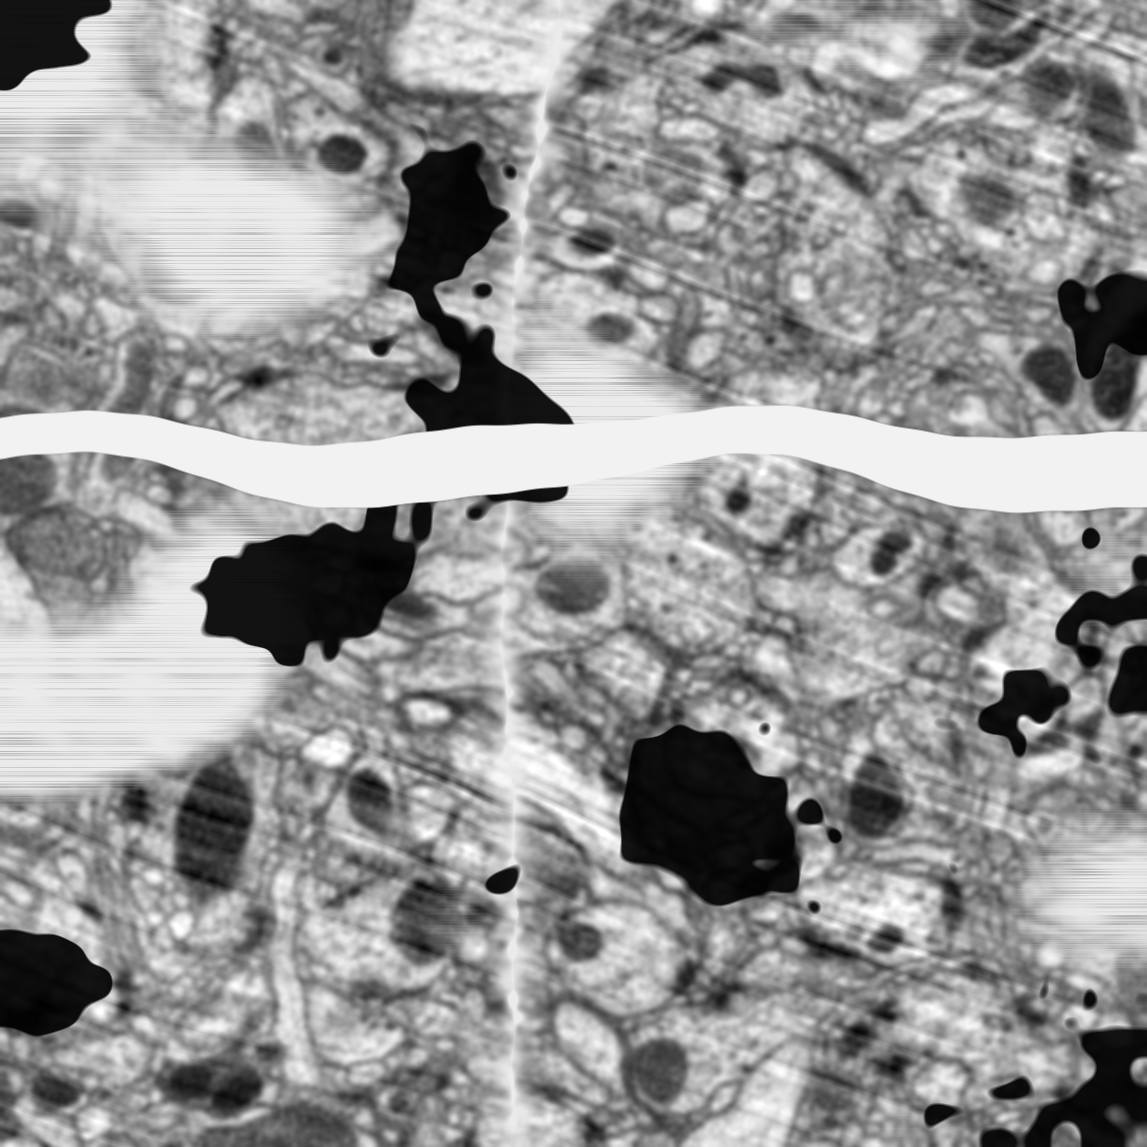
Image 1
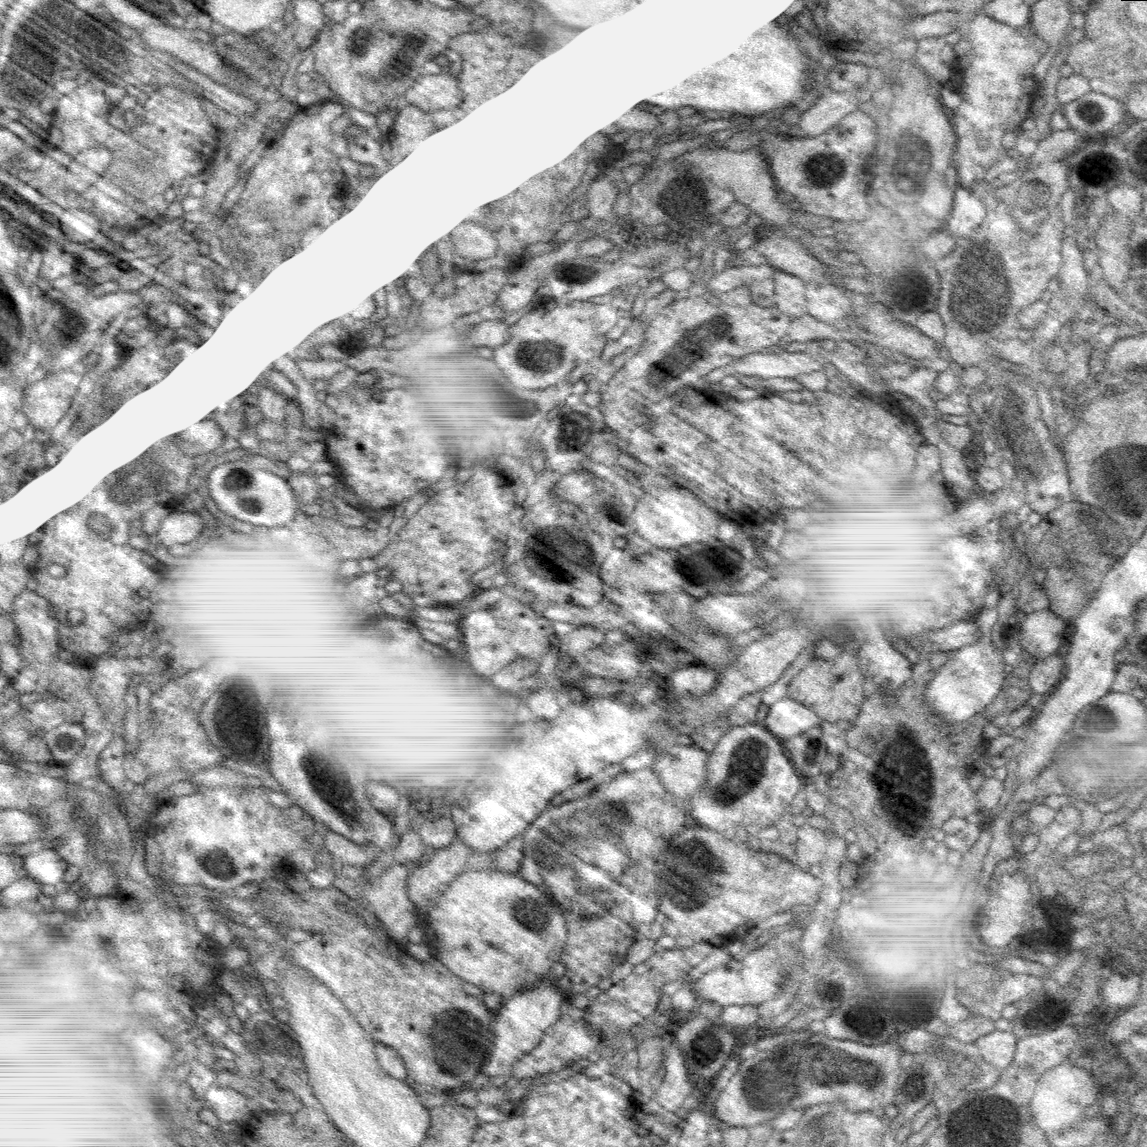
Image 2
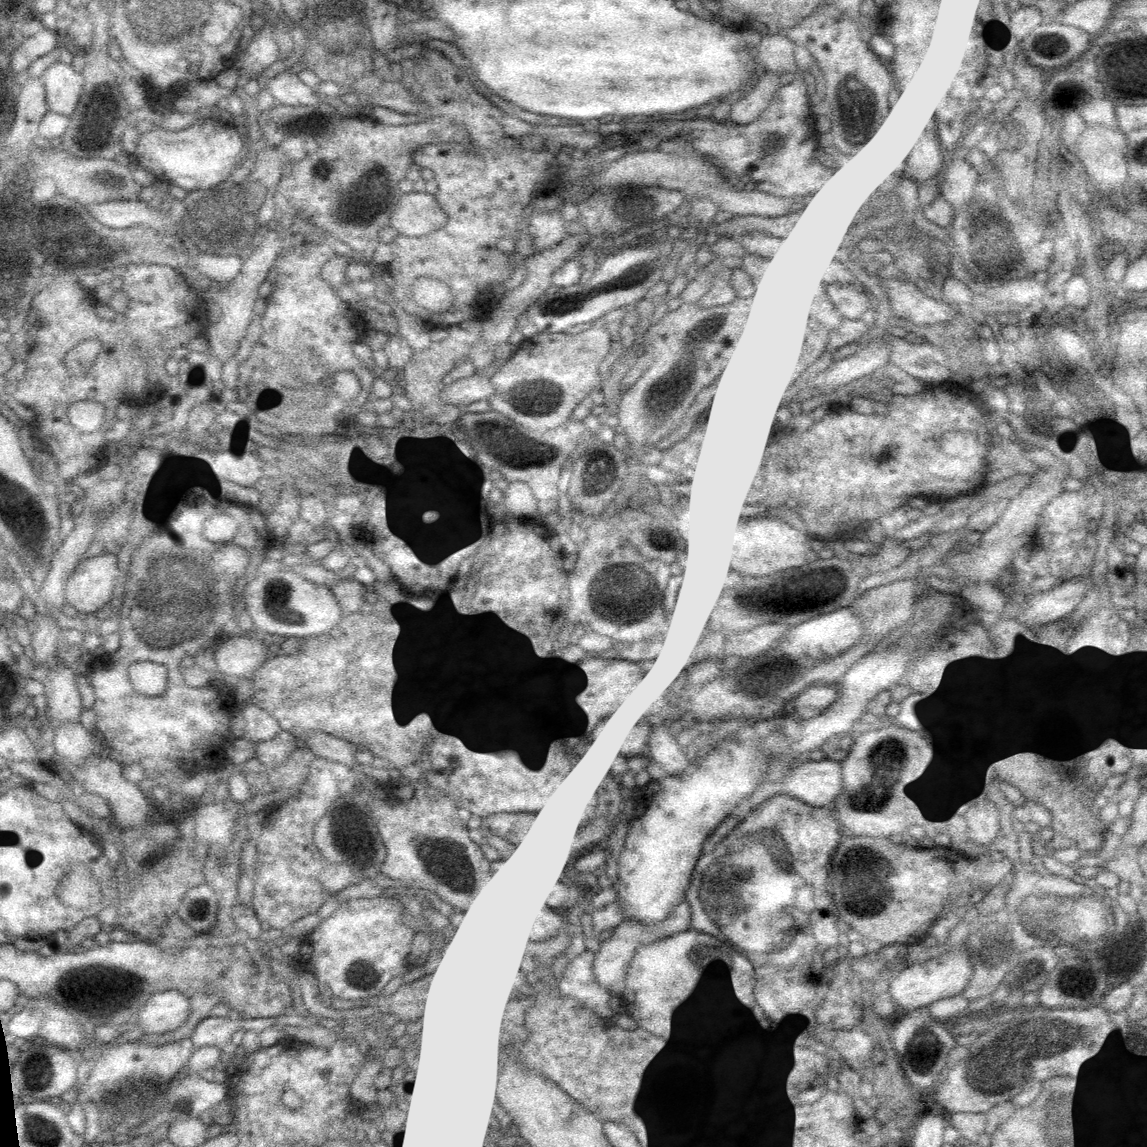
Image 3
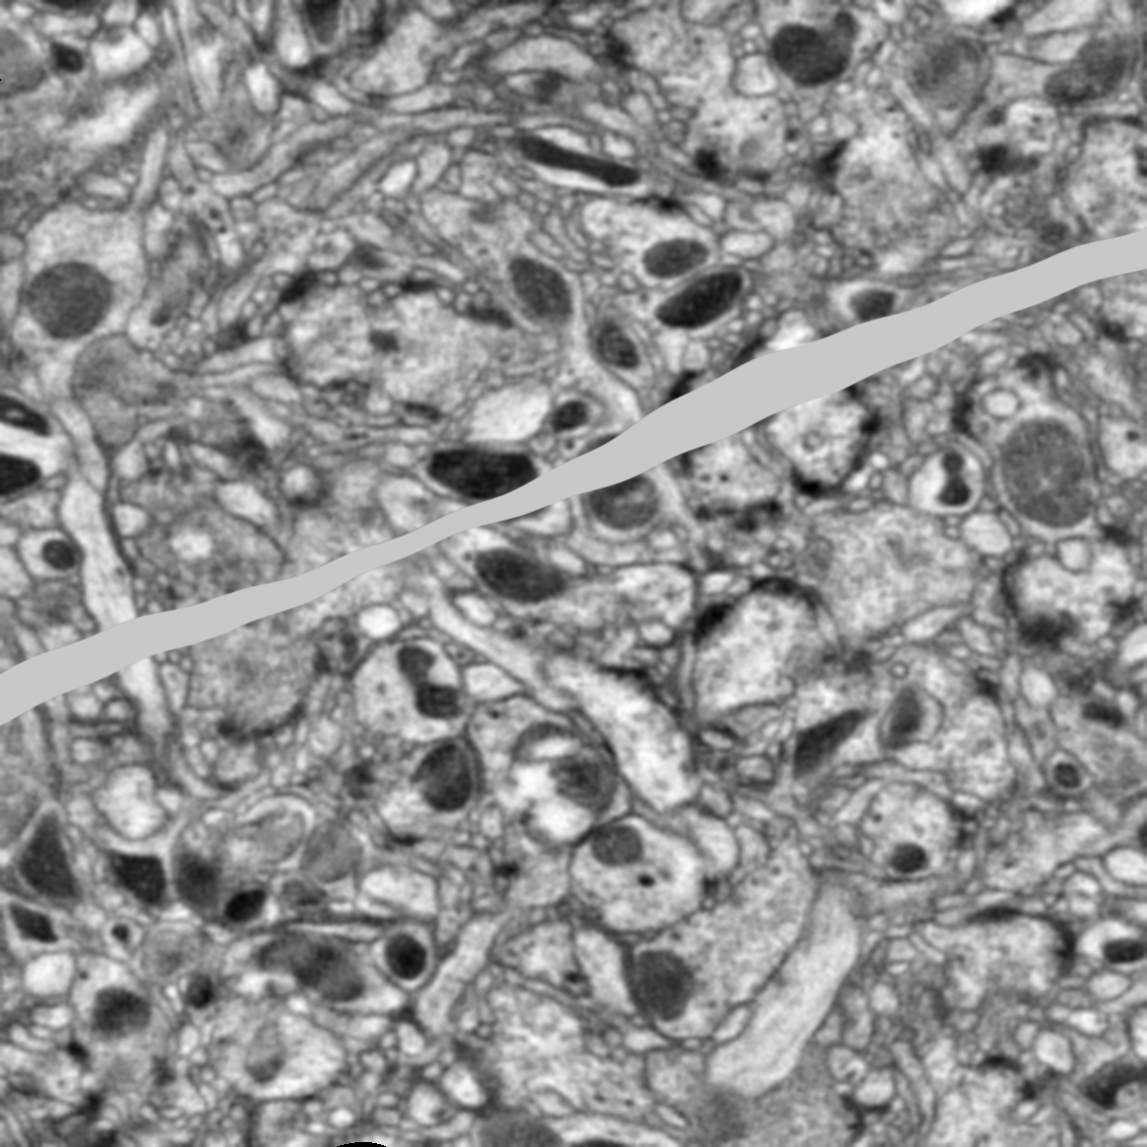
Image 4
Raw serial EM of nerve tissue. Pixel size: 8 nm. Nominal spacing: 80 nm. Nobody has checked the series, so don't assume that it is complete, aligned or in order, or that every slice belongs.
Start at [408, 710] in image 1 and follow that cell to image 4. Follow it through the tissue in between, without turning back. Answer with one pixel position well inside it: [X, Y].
[475, 607]

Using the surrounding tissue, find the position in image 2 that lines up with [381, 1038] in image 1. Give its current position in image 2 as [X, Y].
[726, 985]

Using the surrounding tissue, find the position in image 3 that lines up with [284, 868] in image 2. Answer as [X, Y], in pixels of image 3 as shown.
[421, 962]

